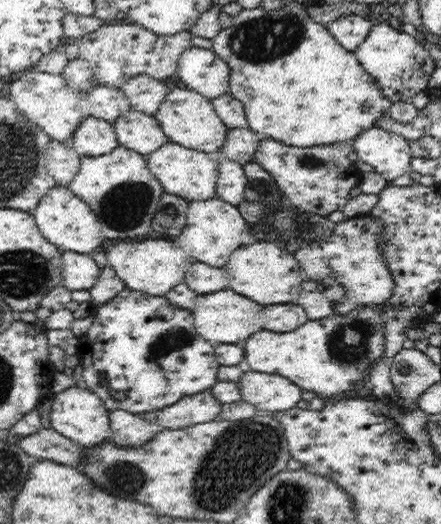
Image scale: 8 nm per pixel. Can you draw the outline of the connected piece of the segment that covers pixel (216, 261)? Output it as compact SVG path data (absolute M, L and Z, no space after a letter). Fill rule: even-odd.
M218 197L206 201L189 201L186 215L188 215L186 227L174 241L178 241L190 259L195 262L222 267L228 263L237 248L252 244L249 225L241 217L237 206Z

